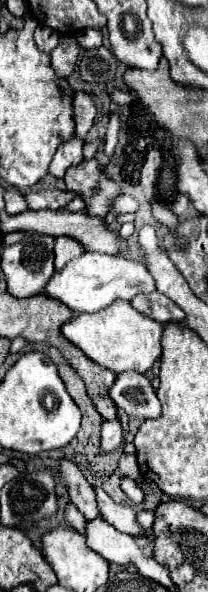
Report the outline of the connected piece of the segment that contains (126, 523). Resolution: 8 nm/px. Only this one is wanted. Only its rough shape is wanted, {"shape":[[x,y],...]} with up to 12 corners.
{"shape":[[101,488],[97,504],[119,532],[147,536],[131,506],[117,504]]}

